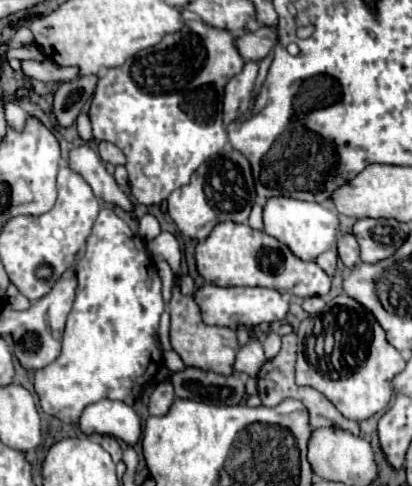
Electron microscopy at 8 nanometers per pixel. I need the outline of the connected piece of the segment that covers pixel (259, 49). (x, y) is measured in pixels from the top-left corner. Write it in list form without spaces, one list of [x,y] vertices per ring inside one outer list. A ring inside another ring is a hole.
[[[262,26],[256,32],[246,32],[244,36],[240,36],[236,46],[238,46],[238,52],[242,54],[244,60],[260,62],[262,58],[266,58],[274,50],[276,42],[278,42],[276,30]]]

